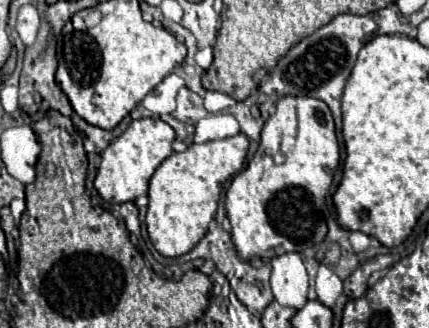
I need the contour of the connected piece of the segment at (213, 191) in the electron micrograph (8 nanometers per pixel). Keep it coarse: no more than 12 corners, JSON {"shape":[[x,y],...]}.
{"shape":[[250,140],[190,144],[150,180],[146,224],[162,256],[204,238]]}

